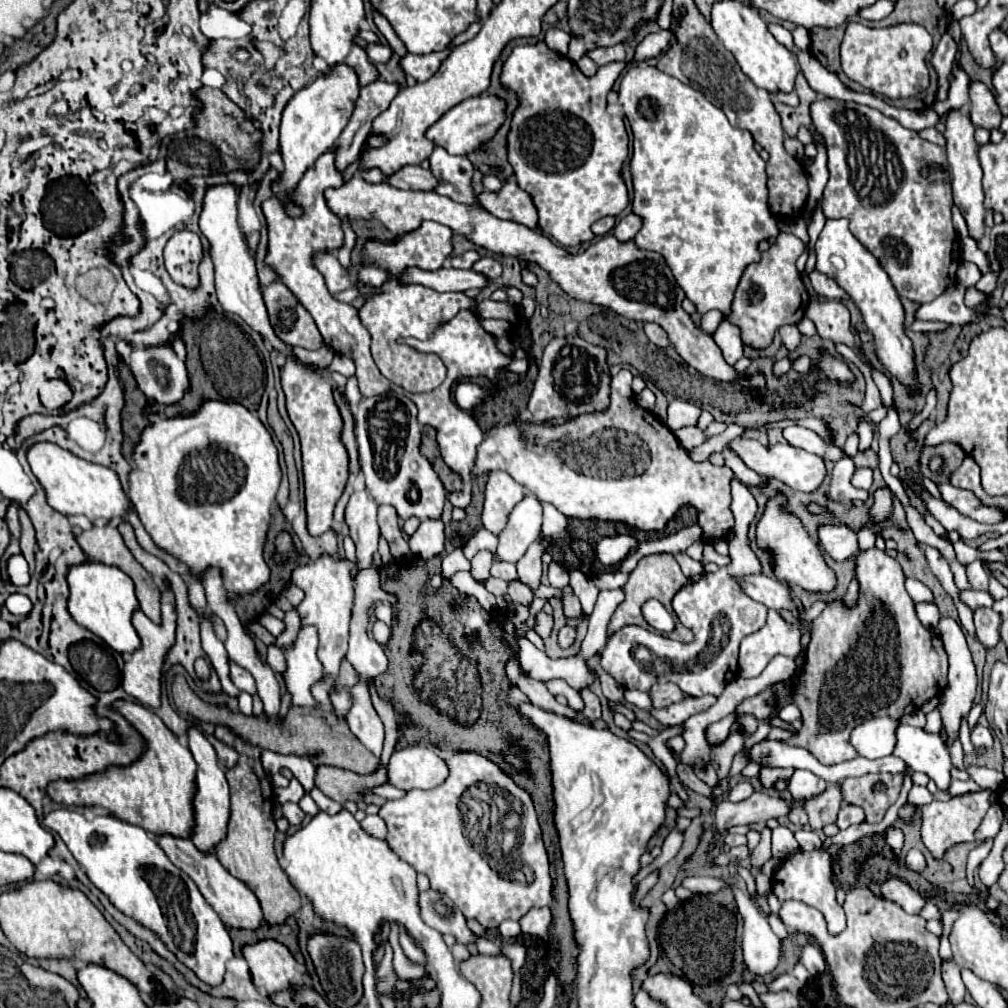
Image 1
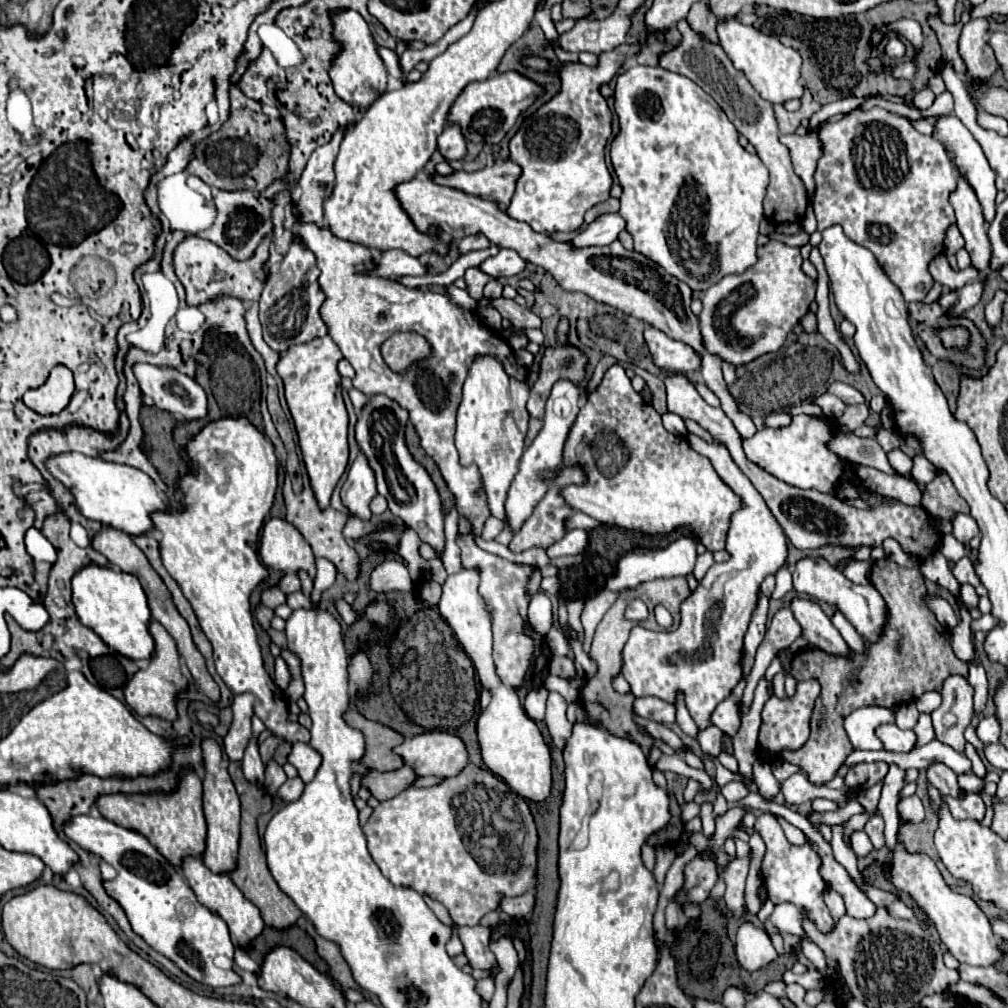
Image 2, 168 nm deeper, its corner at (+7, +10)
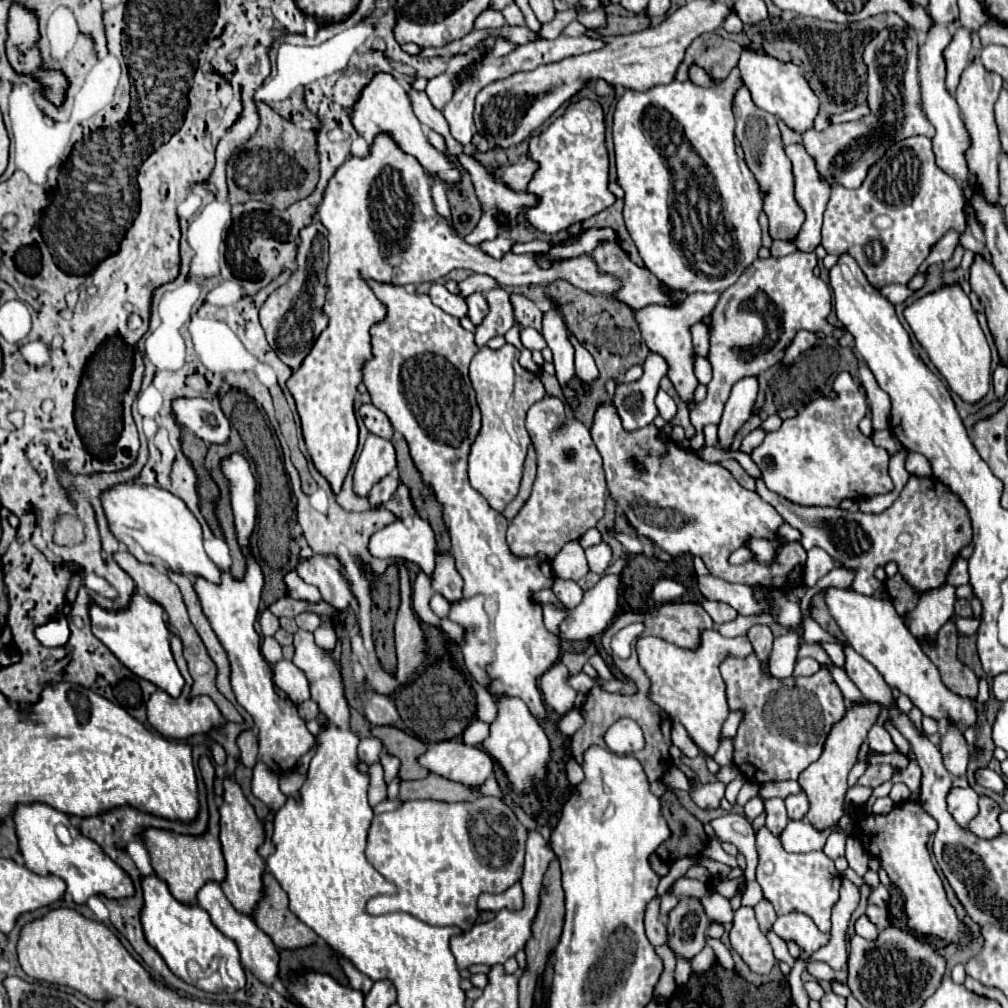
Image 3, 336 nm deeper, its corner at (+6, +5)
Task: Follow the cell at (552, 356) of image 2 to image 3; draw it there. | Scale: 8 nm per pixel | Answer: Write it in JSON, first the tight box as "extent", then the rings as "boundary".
{"extent":[507,397,607,557],"boundary":[[[545,397],[543,401],[535,403],[527,413],[527,433],[531,437],[531,445],[537,453],[537,479],[533,483],[531,497],[523,505],[523,509],[513,517],[507,529],[507,543],[515,555],[533,557],[533,555],[547,555],[555,557],[561,547],[569,541],[579,539],[587,529],[595,527],[597,521],[605,513],[605,497],[607,497],[607,481],[603,471],[603,459],[597,451],[597,445],[591,439],[589,429],[579,423],[565,407],[565,403],[557,397]]]}

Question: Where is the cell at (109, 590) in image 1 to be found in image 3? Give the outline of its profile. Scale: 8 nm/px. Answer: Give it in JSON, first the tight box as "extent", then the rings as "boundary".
{"extent":[89,593,185,697],"boundary":[[[135,593],[131,599],[131,607],[127,611],[113,613],[113,611],[105,611],[97,605],[91,605],[89,615],[91,615],[93,635],[99,641],[103,641],[103,645],[129,671],[133,671],[137,677],[141,677],[145,681],[151,681],[159,689],[167,691],[171,697],[181,695],[185,681],[183,681],[183,677],[177,669],[177,663],[173,659],[171,641],[169,641],[169,627],[163,621],[163,609],[157,603],[151,603],[145,597],[141,597],[139,593]]]}

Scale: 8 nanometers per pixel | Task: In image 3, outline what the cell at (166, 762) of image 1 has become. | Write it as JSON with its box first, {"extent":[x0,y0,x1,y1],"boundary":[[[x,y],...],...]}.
{"extent":[143,815,225,905],"boundary":[[[211,815],[209,831],[203,837],[189,837],[189,835],[177,835],[173,831],[159,831],[159,829],[147,829],[143,835],[143,841],[149,847],[151,865],[161,881],[167,883],[171,895],[185,903],[195,905],[199,889],[209,883],[223,883],[225,881],[225,859],[221,853],[221,841],[219,841],[219,827],[215,815]]]}

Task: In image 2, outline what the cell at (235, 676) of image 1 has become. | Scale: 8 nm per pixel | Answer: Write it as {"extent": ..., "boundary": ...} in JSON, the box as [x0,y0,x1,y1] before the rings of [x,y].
{"extent":[150,416,310,742],"boundary":[[[222,416],[208,422],[196,436],[192,436],[184,450],[192,460],[192,466],[188,466],[186,474],[180,474],[176,480],[176,492],[182,494],[178,506],[168,506],[166,510],[156,510],[150,514],[154,530],[162,534],[162,538],[158,540],[162,564],[178,582],[184,596],[190,600],[200,628],[214,648],[216,672],[226,682],[226,686],[234,694],[254,694],[254,714],[266,724],[268,730],[272,730],[272,734],[282,736],[288,742],[310,742],[310,732],[306,728],[302,728],[298,722],[288,722],[284,692],[264,670],[250,614],[250,592],[268,574],[262,560],[258,560],[258,536],[264,518],[272,508],[278,486],[276,448],[270,438],[262,430],[258,430],[246,416]]]}

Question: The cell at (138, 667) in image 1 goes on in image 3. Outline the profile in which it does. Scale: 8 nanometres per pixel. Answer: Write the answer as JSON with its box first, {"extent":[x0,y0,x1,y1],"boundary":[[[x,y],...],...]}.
{"extent":[147,635,225,739],"boundary":[[[171,635],[171,651],[175,653],[175,661],[179,665],[179,671],[185,677],[185,687],[183,687],[181,697],[177,697],[177,699],[173,699],[171,695],[163,693],[161,689],[155,691],[151,695],[151,699],[147,701],[147,717],[149,717],[149,723],[161,735],[165,735],[169,739],[189,739],[193,735],[205,735],[211,729],[221,729],[225,725],[225,717],[221,715],[221,711],[217,709],[217,705],[209,697],[195,697],[193,701],[187,701],[187,693],[189,693],[189,689],[193,685],[193,679],[191,679],[191,675],[187,671],[187,661],[183,657],[183,643],[181,643],[181,639],[177,635]]]}

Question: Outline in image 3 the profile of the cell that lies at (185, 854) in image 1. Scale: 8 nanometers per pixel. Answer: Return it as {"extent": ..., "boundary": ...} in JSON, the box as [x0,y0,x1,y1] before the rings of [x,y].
{"extent":[197,883,279,985],"boundary":[[[207,883],[199,895],[197,895],[197,901],[199,901],[199,907],[203,907],[209,917],[211,917],[211,923],[227,937],[231,937],[237,947],[239,947],[239,953],[241,953],[241,963],[245,969],[249,969],[263,985],[273,985],[273,981],[277,979],[279,975],[279,951],[275,947],[275,943],[251,921],[251,917],[235,911],[235,907],[227,901],[225,893],[221,891],[221,885],[219,883]]]}

